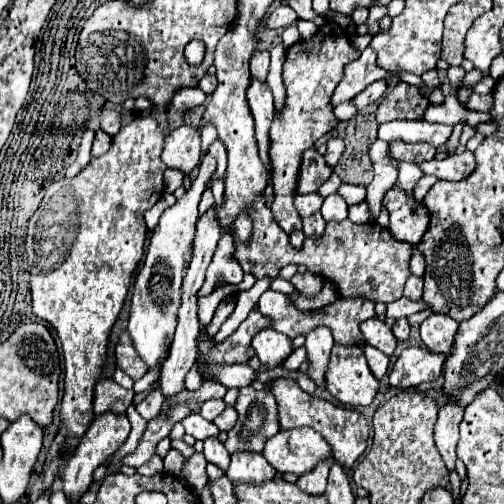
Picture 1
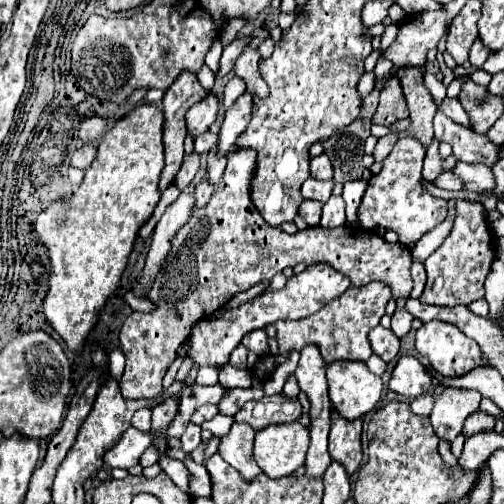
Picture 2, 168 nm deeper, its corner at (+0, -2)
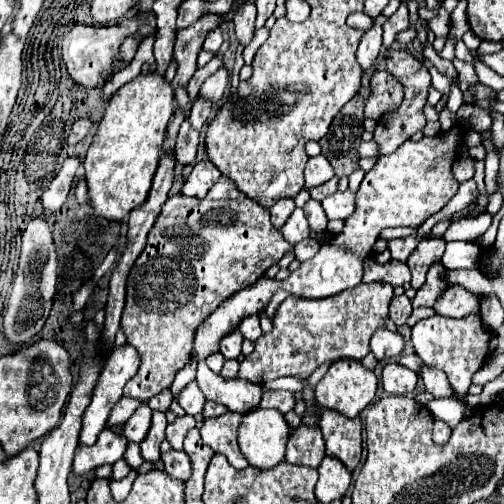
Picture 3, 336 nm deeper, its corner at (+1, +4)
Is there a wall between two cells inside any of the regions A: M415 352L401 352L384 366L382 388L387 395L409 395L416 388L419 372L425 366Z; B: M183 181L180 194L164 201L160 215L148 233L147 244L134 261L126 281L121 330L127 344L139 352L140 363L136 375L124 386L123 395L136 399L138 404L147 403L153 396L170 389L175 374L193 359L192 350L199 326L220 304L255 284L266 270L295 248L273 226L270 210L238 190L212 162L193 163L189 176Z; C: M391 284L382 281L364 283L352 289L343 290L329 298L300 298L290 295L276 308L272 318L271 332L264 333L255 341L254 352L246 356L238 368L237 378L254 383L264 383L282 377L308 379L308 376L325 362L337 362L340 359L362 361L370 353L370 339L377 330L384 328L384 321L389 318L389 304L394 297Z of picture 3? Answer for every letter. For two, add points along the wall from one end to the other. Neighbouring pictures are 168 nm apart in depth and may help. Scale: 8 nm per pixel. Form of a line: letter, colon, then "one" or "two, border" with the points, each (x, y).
A: two, border (393, 359), (396, 363), (409, 367), (418, 374)
B: two, border (223, 175), (204, 197), (180, 194)
C: one

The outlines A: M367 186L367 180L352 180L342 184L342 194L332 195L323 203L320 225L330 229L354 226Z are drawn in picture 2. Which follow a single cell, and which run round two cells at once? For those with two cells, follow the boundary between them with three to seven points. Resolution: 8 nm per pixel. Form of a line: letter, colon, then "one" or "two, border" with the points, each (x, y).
A: two, border (340, 194), (345, 205), (346, 224)

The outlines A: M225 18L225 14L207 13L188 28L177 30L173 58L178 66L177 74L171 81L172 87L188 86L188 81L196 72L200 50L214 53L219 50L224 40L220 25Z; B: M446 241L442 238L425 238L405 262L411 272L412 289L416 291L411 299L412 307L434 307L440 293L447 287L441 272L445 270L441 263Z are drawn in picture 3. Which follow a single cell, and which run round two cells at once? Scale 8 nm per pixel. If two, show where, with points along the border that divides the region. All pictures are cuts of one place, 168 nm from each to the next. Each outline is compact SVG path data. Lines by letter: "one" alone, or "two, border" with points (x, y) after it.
A: two, border (219, 27), (215, 27), (205, 36), (201, 45), (202, 48)
B: two, border (440, 263), (434, 263), (427, 270), (425, 280), (416, 291)

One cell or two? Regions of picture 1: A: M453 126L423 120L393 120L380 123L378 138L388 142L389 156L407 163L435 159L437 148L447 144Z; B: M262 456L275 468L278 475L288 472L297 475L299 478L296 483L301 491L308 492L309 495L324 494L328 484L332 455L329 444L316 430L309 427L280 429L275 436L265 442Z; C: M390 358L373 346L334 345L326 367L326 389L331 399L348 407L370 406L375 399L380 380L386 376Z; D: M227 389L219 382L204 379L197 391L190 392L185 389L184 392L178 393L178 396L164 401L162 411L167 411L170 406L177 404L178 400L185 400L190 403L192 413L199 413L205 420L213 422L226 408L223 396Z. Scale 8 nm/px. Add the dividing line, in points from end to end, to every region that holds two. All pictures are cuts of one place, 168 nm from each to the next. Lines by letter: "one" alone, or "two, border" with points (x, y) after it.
A: two, border (389, 143), (393, 140), (407, 142), (424, 141), (432, 143), (437, 147)
B: two, border (331, 459), (321, 460), (311, 470), (299, 477)
C: two, border (363, 347), (362, 351), (366, 364), (379, 380)
D: two, border (222, 399), (205, 399), (200, 404), (198, 412)

